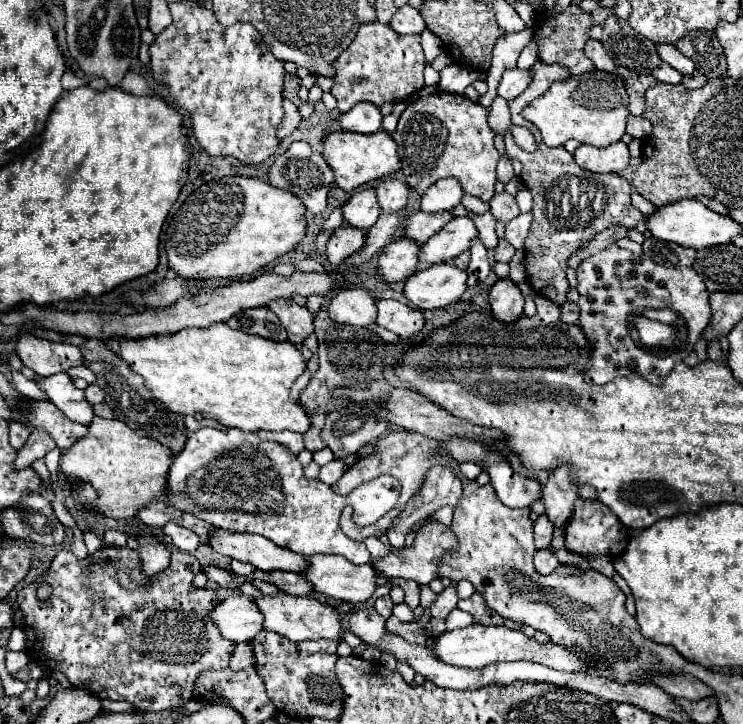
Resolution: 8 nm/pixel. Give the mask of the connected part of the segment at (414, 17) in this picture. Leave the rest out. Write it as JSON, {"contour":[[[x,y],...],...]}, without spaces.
{"contour":[[[403,5],[397,9],[397,13],[393,15],[391,23],[393,31],[401,33],[401,35],[409,35],[409,33],[423,33],[425,29],[425,23],[423,23],[423,17],[419,15],[417,9],[413,9],[411,5]]]}

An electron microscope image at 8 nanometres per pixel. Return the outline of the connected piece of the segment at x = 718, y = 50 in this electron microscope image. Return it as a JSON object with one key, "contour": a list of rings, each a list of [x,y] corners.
{"contour":[[[691,31],[691,35],[685,35],[675,43],[675,47],[687,55],[697,71],[705,77],[723,77],[727,71],[723,47],[719,45],[713,31]]]}

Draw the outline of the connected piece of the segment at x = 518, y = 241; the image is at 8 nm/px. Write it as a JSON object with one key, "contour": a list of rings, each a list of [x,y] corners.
{"contour":[[[521,213],[519,217],[515,217],[513,221],[506,224],[504,239],[515,249],[523,248],[531,219],[533,219],[531,213]]]}

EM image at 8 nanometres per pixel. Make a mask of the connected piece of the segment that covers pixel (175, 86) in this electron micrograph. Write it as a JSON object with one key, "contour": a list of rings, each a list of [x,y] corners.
{"contour":[[[189,1],[169,3],[169,11],[173,23],[149,47],[153,77],[169,89],[171,105],[189,115],[195,139],[207,155],[229,155],[241,163],[263,163],[279,145],[275,133],[283,117],[283,63],[267,51],[261,35],[249,23],[223,27],[211,9],[197,7]]]}

